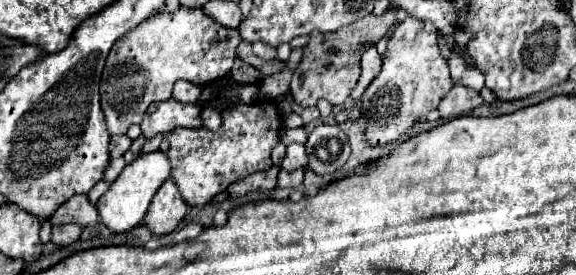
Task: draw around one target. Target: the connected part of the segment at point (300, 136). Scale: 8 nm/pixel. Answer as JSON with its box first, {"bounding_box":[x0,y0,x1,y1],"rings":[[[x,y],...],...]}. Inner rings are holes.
{"bounding_box":[280,124,307,146],"rings":[[[285,124],[281,126],[282,133],[280,136],[281,142],[288,146],[291,143],[305,143],[307,141],[307,133],[305,127],[291,129],[288,128]]]}

